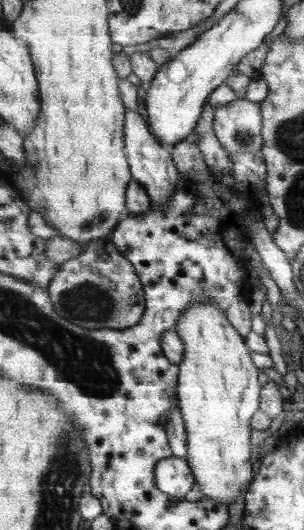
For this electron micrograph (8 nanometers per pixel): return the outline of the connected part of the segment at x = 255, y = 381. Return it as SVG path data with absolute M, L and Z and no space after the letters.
M197 303L185 310L175 330L184 340L183 363L180 365L176 394L187 427L188 463L196 475L202 494L231 506L244 490L246 496L246 491L254 481L251 450L253 444L256 444L256 436L252 429L252 418L260 409L264 381L262 370L253 364L245 339L229 323L229 315L225 315L225 310L221 307L215 307L211 303Z

